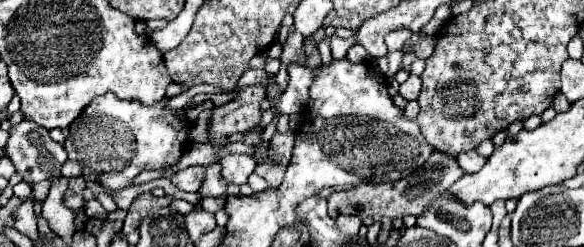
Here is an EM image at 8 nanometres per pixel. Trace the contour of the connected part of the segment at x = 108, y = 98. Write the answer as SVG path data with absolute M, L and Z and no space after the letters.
M106 93L102 97L96 97L84 111L82 115L70 125L70 135L64 143L64 149L68 151L68 159L78 163L82 167L82 177L88 181L98 181L102 187L110 191L122 191L132 185L134 177L144 171L144 169L160 169L162 165L170 163L174 165L184 149L186 149L186 121L180 121L172 109L166 107L166 99L160 101L158 105L146 107L138 101L124 101L118 99L114 93Z

